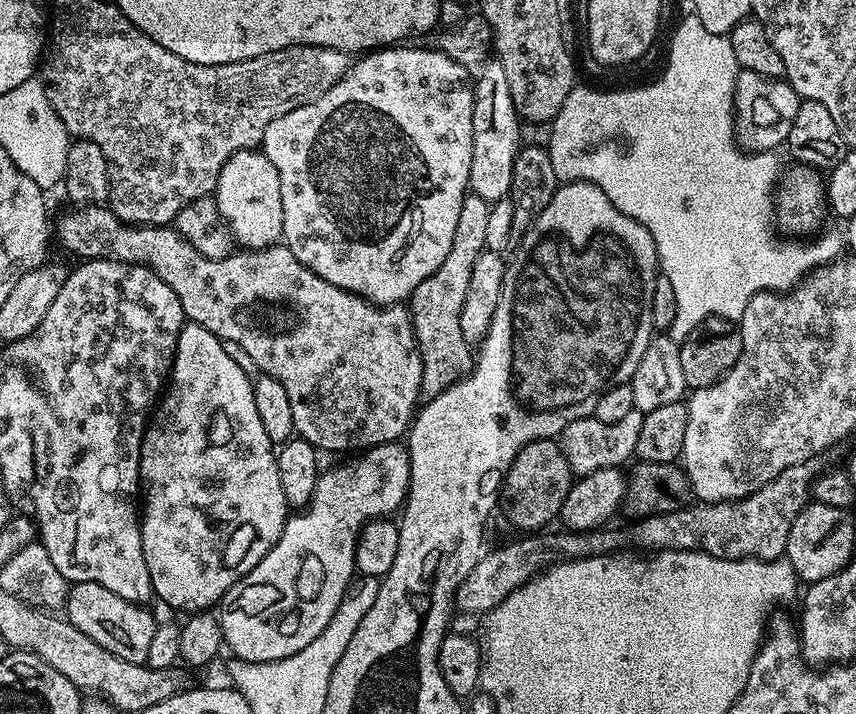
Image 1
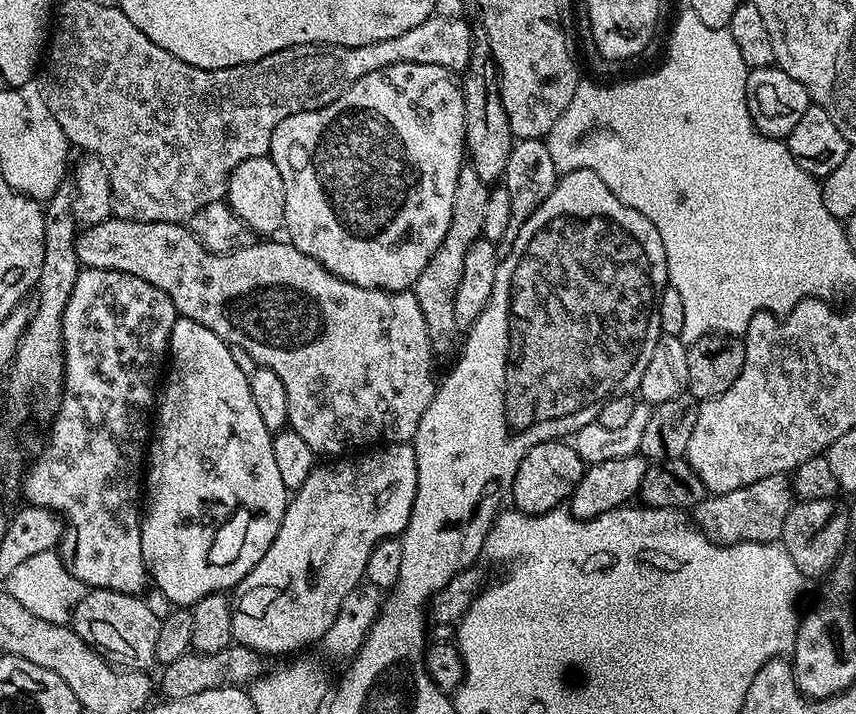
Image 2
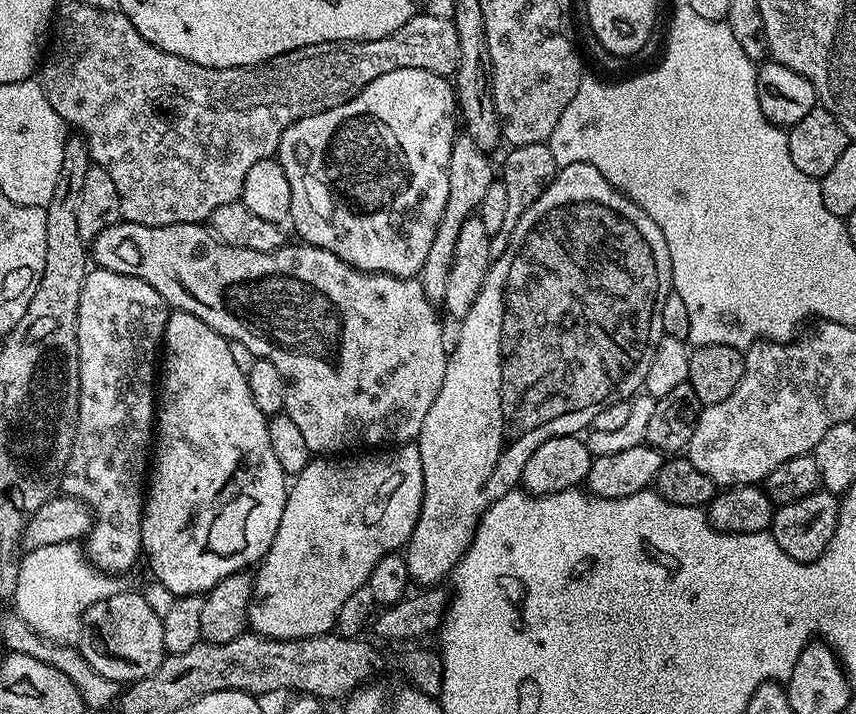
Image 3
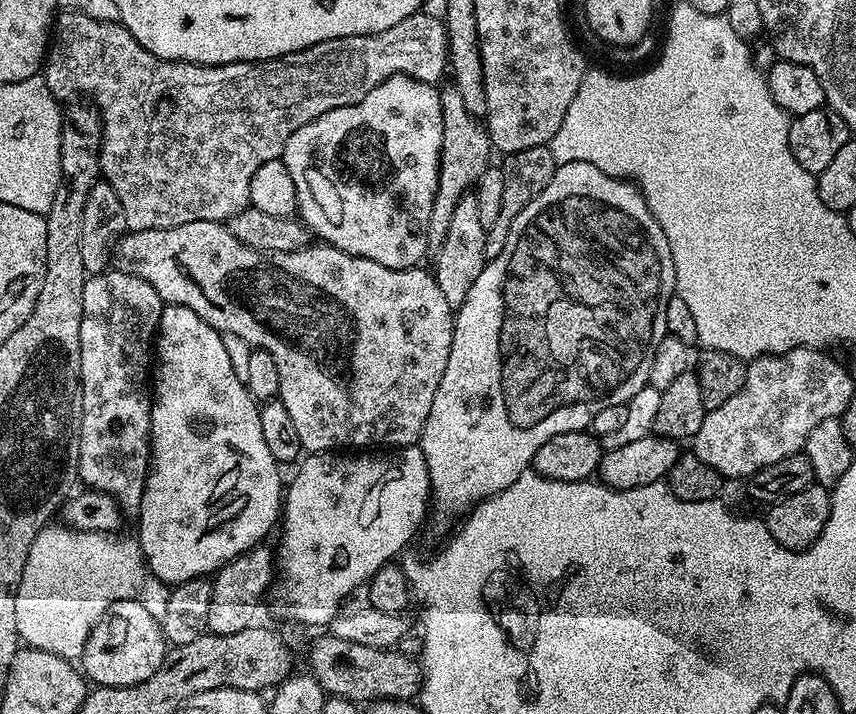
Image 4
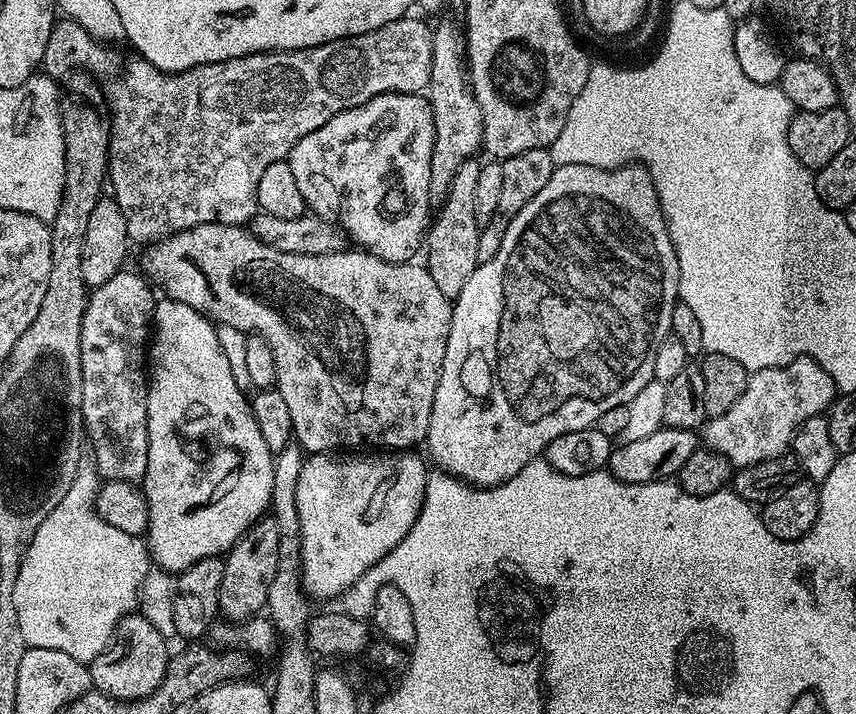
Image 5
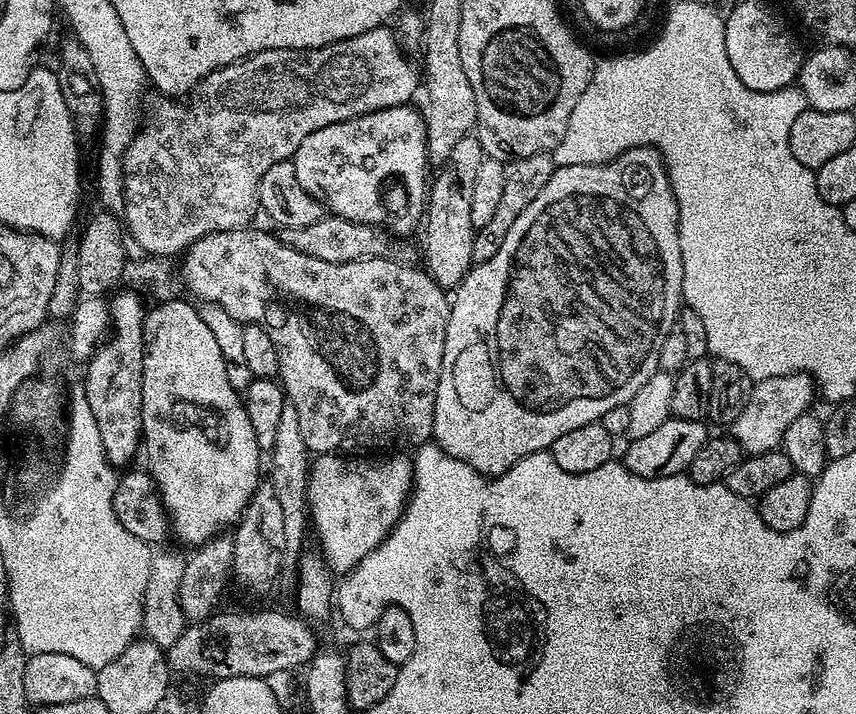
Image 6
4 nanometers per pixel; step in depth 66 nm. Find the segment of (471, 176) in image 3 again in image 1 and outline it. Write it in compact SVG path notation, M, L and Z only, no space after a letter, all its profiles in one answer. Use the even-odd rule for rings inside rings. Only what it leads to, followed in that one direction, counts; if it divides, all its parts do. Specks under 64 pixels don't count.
M467 195L458 213L458 227L454 229L454 243L442 266L413 290L410 297L412 325L422 358L421 397L431 398L442 394L450 385L461 380L472 370L474 348L462 338L462 302L466 302L466 290L470 287L470 274L478 254L485 251L486 226L490 219L489 205L482 198Z

